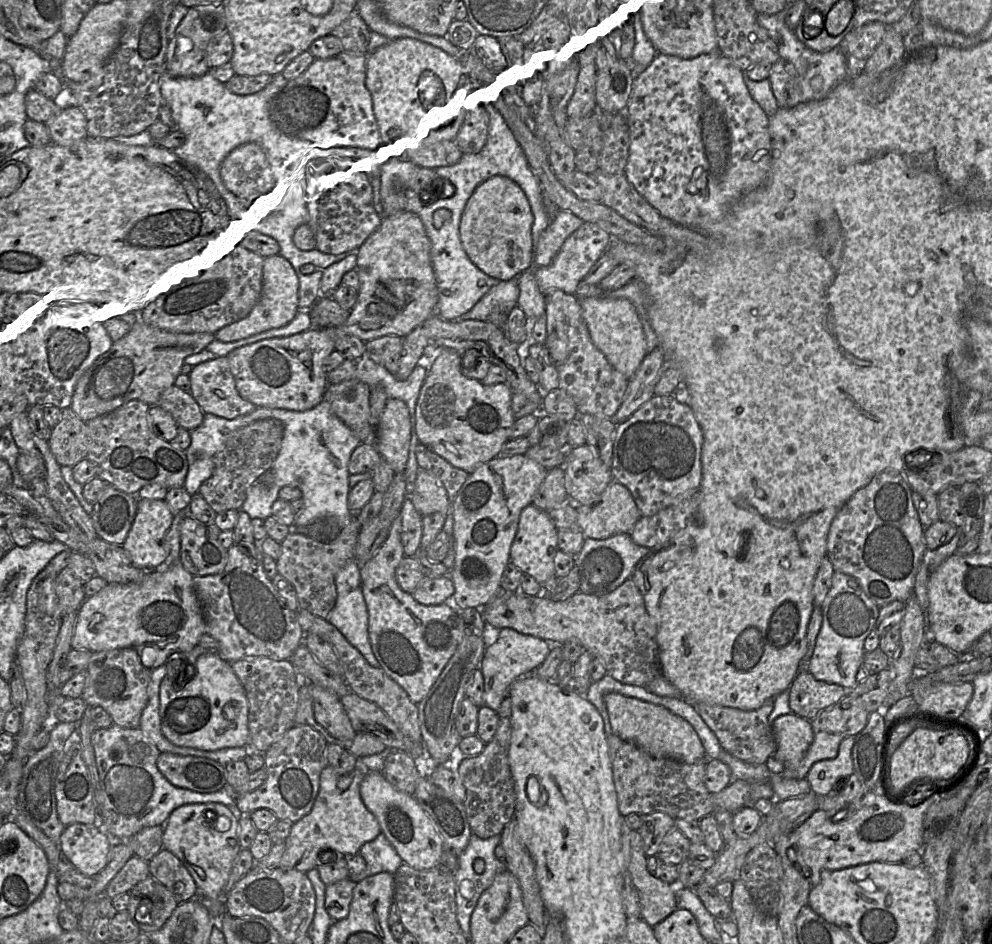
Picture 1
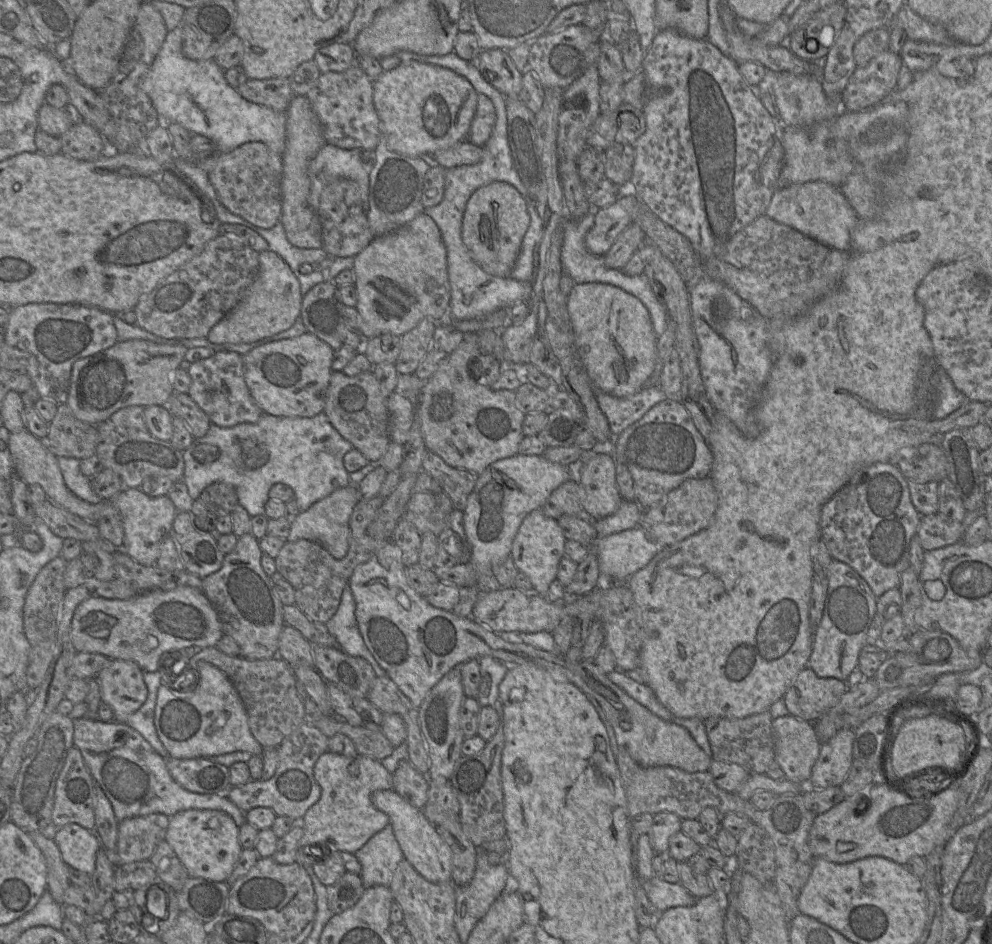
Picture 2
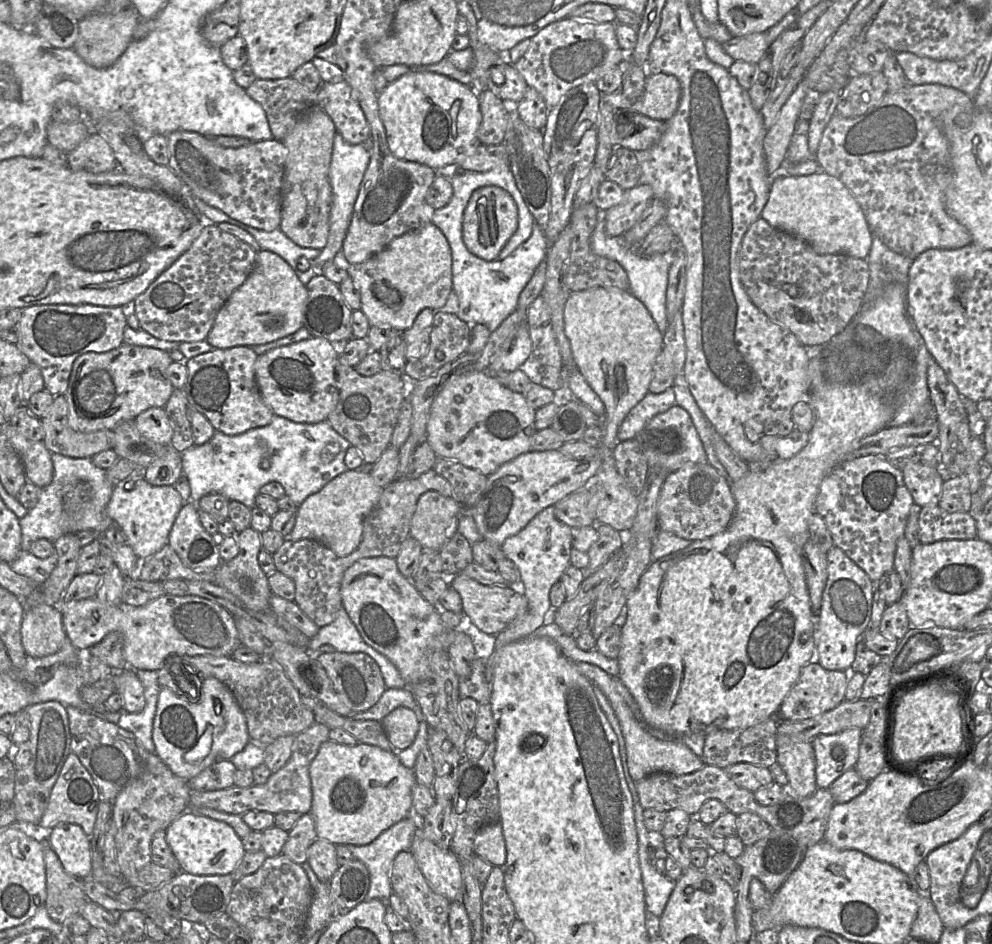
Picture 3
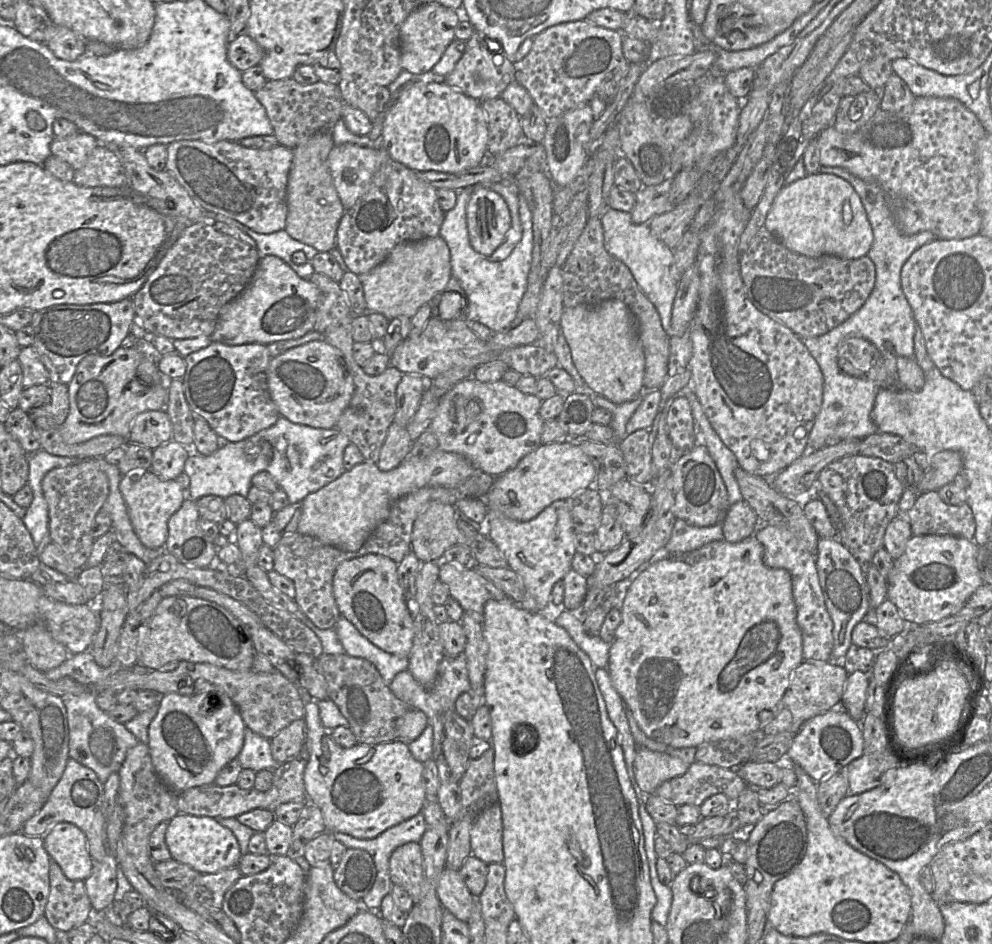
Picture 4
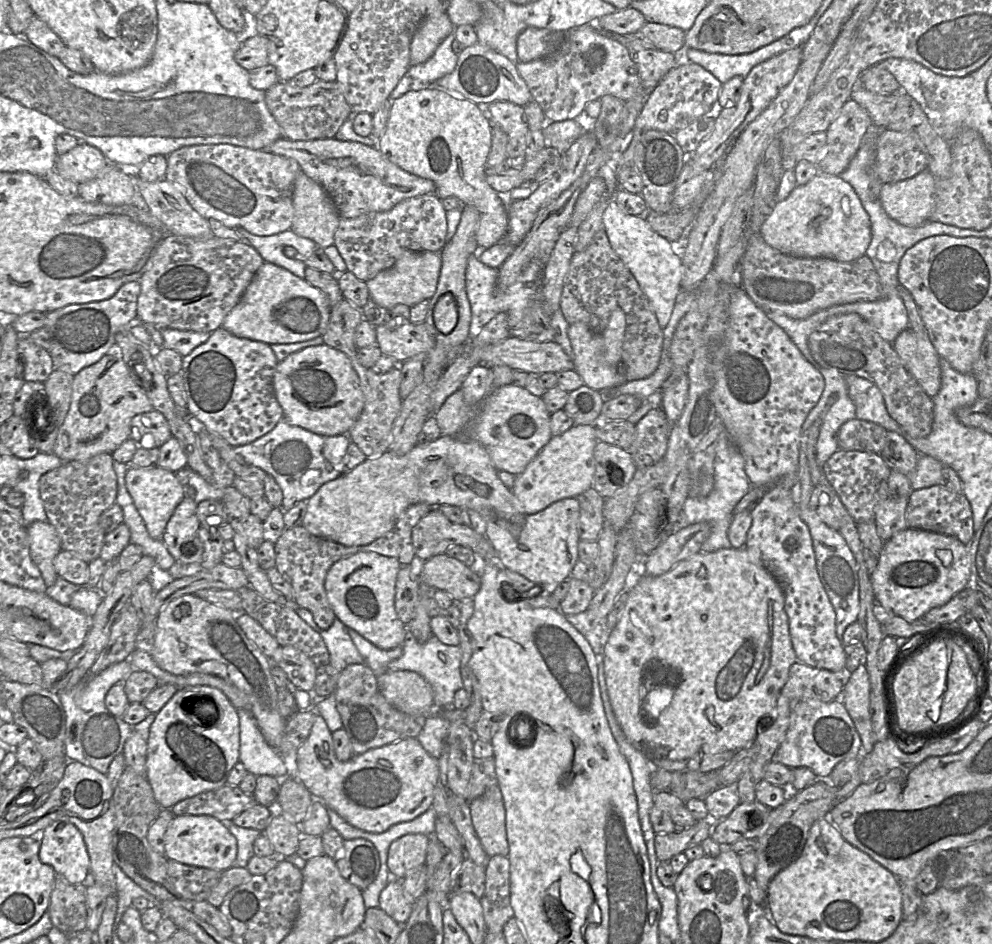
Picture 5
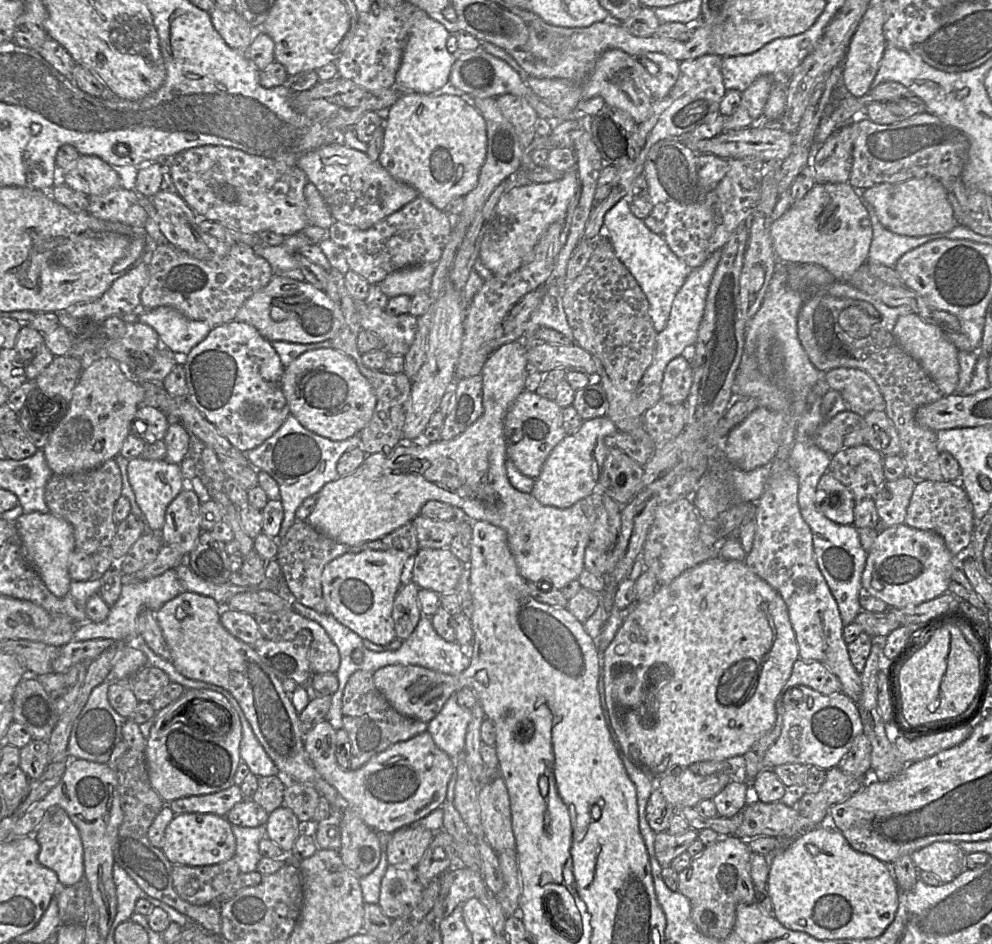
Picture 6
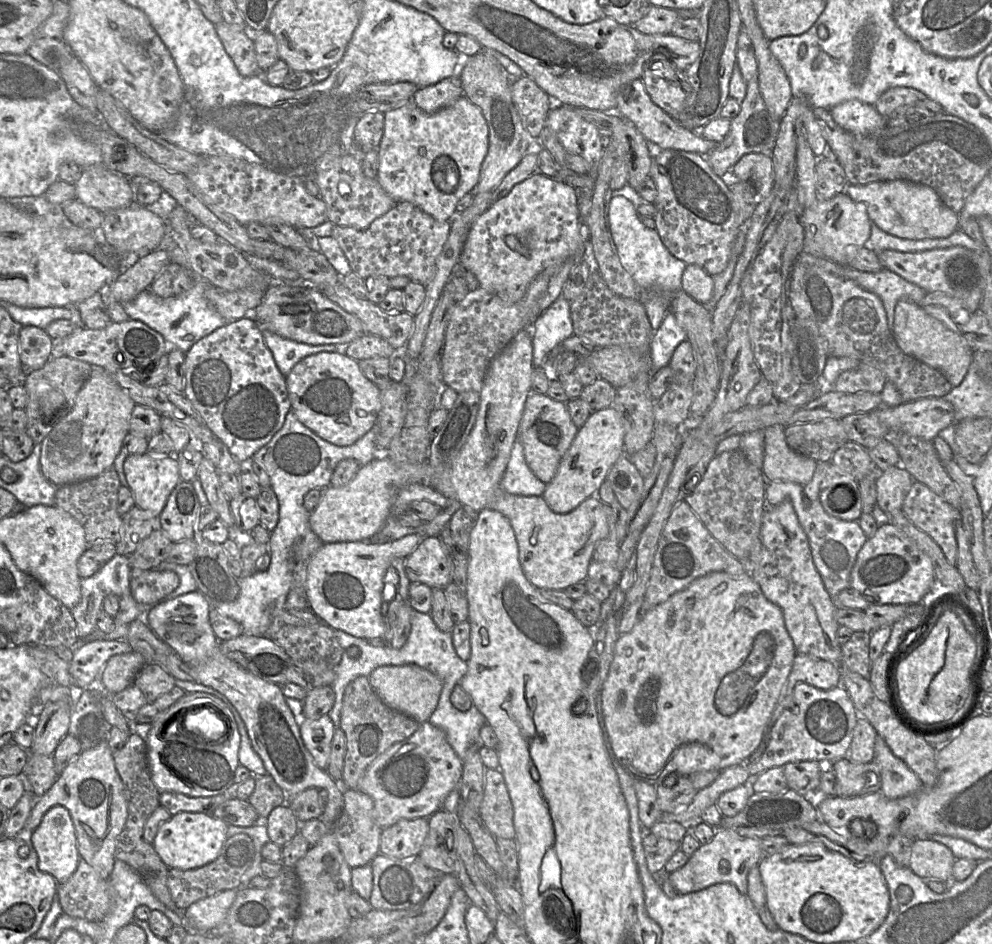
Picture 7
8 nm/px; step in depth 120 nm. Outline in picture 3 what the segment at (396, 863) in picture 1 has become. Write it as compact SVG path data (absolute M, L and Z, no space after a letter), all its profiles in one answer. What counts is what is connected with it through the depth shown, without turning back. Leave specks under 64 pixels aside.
M410 816L384 831L370 844L363 846L347 845L353 857L362 861L370 874L370 887L367 899L387 902L392 891L391 866L396 855L408 851L419 831L419 822Z

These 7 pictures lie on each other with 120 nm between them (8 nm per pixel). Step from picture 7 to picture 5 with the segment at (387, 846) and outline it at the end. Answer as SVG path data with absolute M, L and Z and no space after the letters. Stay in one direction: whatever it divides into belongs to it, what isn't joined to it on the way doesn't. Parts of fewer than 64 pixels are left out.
M408 834L392 842L387 860L391 877L403 879L424 865L430 839L423 834Z

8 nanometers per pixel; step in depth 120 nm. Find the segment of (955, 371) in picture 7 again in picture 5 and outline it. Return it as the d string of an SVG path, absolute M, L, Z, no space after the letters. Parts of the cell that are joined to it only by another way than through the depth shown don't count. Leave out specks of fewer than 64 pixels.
M908 327L896 337L893 347L926 394L935 396L941 387L940 356L927 331L917 332Z

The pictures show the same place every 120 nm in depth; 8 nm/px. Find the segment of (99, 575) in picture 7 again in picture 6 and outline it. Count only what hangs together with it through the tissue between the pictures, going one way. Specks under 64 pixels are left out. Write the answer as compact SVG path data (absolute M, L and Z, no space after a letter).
M101 577L86 581L71 581L66 595L61 599L66 613L75 621L76 627L88 621L86 602L94 594L99 593Z

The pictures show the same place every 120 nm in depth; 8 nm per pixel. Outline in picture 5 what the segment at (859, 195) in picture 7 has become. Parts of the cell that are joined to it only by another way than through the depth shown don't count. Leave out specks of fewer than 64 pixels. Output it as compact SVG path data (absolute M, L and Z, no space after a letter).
M924 170L912 178L883 184L880 202L887 215L901 225L918 227L929 221L935 205L935 176Z

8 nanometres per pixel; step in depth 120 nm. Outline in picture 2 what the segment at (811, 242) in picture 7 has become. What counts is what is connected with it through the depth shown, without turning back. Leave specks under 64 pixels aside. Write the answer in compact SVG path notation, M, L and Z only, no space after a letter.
M810 181L777 188L765 215L827 247L845 252L849 251L852 233L861 220L841 190L824 181Z

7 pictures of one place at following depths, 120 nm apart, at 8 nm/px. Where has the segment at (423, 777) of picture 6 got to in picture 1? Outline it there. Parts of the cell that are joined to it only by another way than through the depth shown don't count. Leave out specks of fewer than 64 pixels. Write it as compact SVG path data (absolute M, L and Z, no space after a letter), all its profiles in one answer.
M329 765L326 766L322 770L322 772L320 774L320 778L319 778L320 779L320 790L319 790L318 796L315 800L315 803L313 805L313 808L306 816L302 817L299 821L293 823L290 834L284 842L285 843L285 851L282 855L282 858L281 858L281 861L279 864L279 868L294 869L294 870L297 870L300 872L307 873L308 871L312 870L313 868L317 868L320 865L326 865L326 863L334 863L334 862L327 862L327 860L325 859L325 853L323 853L324 850L339 851L344 855L357 854L360 851L361 847L365 843L374 840L380 833L382 833L380 825L379 825L376 817L367 809L367 807L363 803L361 795L360 795L360 784L361 784L364 776L365 776L365 770L361 766L355 768L352 772L343 774L343 775L337 774L336 771Z

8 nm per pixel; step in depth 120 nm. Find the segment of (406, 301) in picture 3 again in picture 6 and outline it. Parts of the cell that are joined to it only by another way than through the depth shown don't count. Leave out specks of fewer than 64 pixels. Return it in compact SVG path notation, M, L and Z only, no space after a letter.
M426 263L396 270L378 283L388 298L399 295L413 297L419 291L428 291L436 269L435 263Z

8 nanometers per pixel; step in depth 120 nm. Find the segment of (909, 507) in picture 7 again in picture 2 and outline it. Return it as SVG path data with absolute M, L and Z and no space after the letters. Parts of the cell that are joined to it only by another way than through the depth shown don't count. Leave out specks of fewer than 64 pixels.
M939 512L920 516L917 536L924 551L935 550L961 542L966 527Z

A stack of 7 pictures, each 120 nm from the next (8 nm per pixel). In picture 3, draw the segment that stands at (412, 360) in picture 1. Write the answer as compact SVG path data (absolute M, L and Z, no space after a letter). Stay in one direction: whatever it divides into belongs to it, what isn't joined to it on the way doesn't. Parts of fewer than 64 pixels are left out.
M423 309L413 325L403 332L406 360L417 360L425 356L430 345L434 313L432 309Z

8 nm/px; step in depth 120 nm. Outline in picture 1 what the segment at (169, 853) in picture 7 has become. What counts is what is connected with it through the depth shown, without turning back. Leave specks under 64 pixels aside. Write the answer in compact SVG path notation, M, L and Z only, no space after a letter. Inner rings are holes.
M216 802L182 805L176 808L167 819L164 825L162 843L163 848L172 852L189 871L200 896L212 900L224 900L225 886L235 859L242 850L239 839L239 815L236 811L232 811L226 805ZM209 810L215 813L213 818L207 817L207 811Z

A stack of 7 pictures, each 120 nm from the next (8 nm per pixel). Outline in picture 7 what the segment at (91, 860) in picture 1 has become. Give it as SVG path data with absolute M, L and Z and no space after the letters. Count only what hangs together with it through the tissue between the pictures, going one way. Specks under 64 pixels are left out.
M62 805L50 808L38 827L27 835L37 852L39 870L51 874L58 883L65 882L76 870L81 859L75 828L69 811Z

